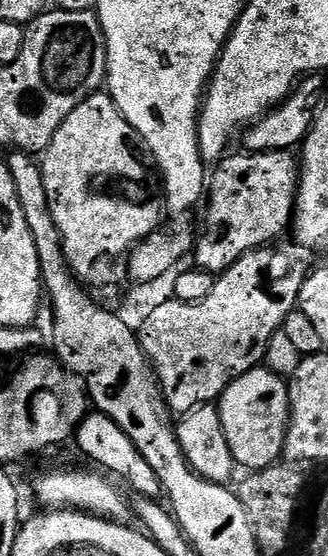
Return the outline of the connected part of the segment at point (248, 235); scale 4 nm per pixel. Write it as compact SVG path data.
M247 151L239 152L240 153L236 154L233 152L231 155L225 156L223 160L221 160L219 164L213 168L217 168L213 171L213 173L211 170L210 180L206 185L206 206L208 205L208 210L204 213L204 234L201 232L199 236L197 236L196 244L194 246L194 258L196 257L194 265L195 268L204 269L207 273L215 273L217 275L225 273L234 263L238 263L238 259L242 259L242 255L252 253L256 249L263 249L271 246L273 242L275 242L272 240L274 240L275 237L282 236L284 229L286 233L286 230L289 228L294 216L294 210L296 208L296 186L300 179L300 170L298 168L297 158L295 156L292 158L293 154L288 151L277 151L274 153L250 153Z

